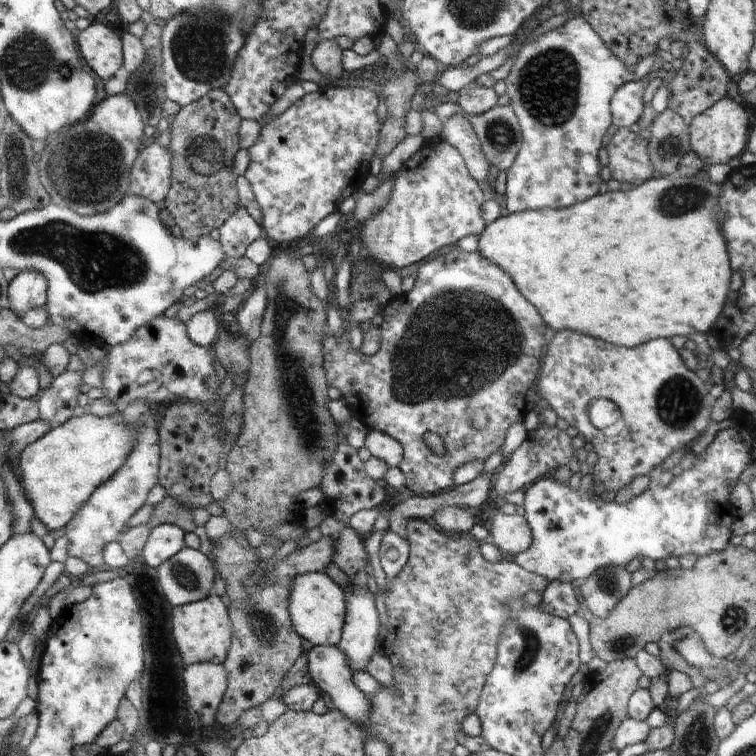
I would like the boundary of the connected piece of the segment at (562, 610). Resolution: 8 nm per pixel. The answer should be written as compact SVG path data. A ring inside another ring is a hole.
M553 581L548 584L543 591L542 602L539 608L543 612L555 615L556 617L566 619L572 614L576 614L581 599L579 593L570 583Z

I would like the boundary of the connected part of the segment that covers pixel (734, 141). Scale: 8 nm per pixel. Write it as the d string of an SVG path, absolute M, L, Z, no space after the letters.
M730 93L690 122L692 151L702 160L704 166L726 165L730 158L738 156L742 148L746 148L746 138L749 138L748 116L744 108L732 100Z

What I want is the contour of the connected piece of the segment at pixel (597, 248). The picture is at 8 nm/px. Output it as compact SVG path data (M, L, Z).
M706 170L698 175L684 177L679 174L669 176L653 176L647 182L632 188L627 192L611 192L605 190L596 194L588 201L567 208L521 211L509 216L500 216L494 222L485 226L485 230L479 235L478 251L494 262L501 270L507 272L515 286L524 290L524 298L537 310L544 310L544 318L548 318L548 327L552 332L570 330L590 334L594 338L602 338L606 342L612 342L617 346L638 346L652 338L674 338L674 336L691 337L696 334L708 333L712 324L720 320L720 314L728 304L728 292L730 292L730 276L732 276L730 251L728 242L719 226L721 209L719 198L723 194L723 183L713 182L707 176Z

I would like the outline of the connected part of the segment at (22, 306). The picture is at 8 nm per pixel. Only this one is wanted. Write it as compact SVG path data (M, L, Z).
M22 270L19 276L11 282L10 293L12 310L20 316L37 307L47 307L49 304L49 279L46 274L35 270Z

